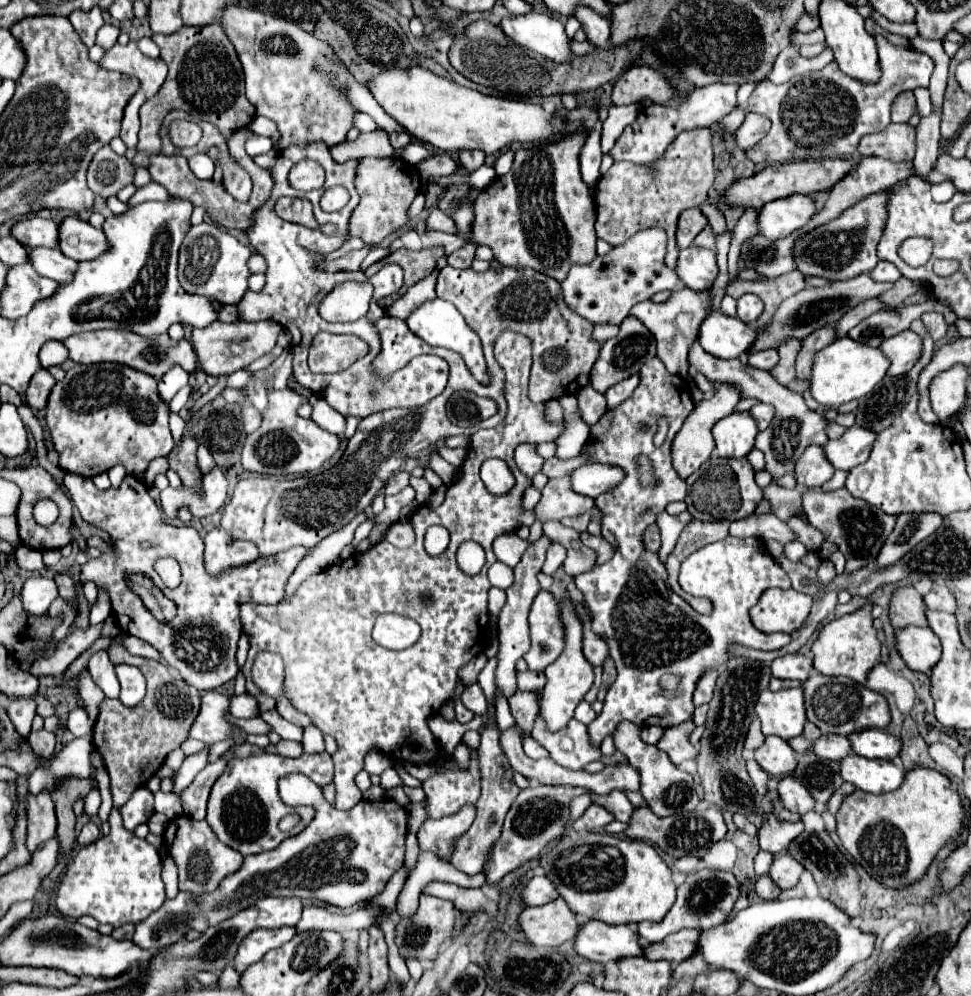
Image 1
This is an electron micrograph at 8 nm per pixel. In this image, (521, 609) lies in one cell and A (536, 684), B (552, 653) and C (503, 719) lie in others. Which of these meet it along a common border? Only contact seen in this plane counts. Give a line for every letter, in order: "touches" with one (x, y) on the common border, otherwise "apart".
A: touches (516, 681)
B: touches (528, 622)
C: touches (500, 696)

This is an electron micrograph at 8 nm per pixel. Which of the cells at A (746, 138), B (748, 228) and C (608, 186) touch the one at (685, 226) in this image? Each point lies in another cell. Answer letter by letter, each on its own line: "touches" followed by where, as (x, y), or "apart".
A: apart
B: apart
C: touches (676, 225)

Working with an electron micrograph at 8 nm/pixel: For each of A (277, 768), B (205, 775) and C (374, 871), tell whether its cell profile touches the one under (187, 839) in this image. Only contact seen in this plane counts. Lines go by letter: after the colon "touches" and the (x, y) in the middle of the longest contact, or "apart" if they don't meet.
A: touches (221, 840)
B: touches (193, 818)
C: touches (217, 886)

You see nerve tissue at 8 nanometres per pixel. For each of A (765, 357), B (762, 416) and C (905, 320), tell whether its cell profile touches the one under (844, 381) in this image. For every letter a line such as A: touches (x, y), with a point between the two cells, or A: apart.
A: apart
B: apart
C: touches (861, 342)

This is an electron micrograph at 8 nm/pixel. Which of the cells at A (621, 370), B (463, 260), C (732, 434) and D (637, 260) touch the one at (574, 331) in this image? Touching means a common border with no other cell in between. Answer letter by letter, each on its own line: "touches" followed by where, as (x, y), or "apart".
A: touches (594, 362)
B: touches (458, 268)
C: apart
D: touches (572, 308)

